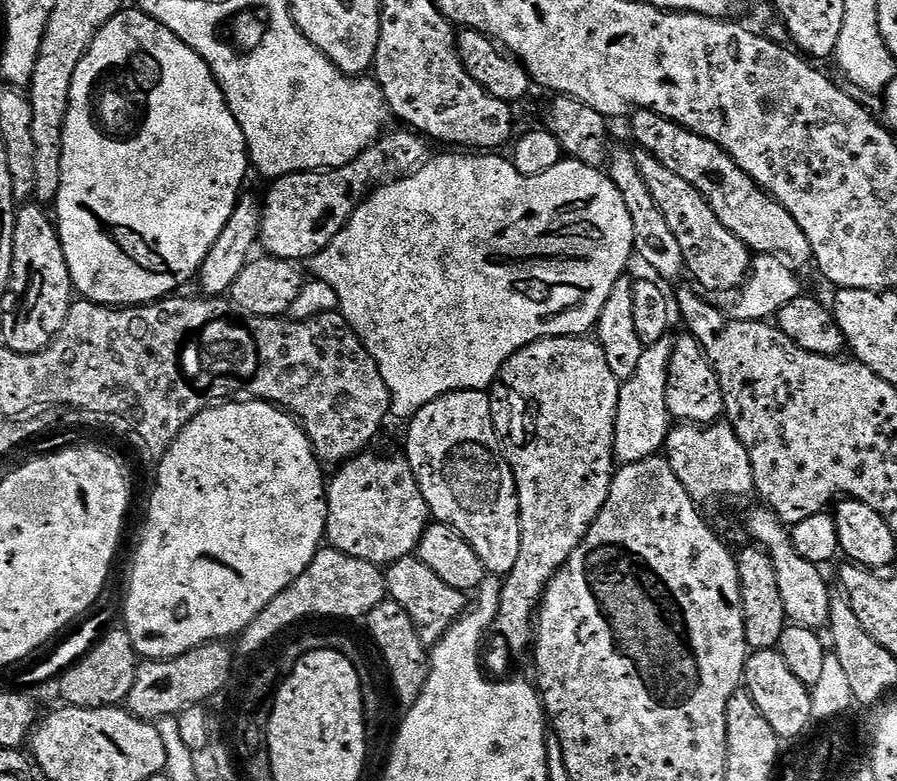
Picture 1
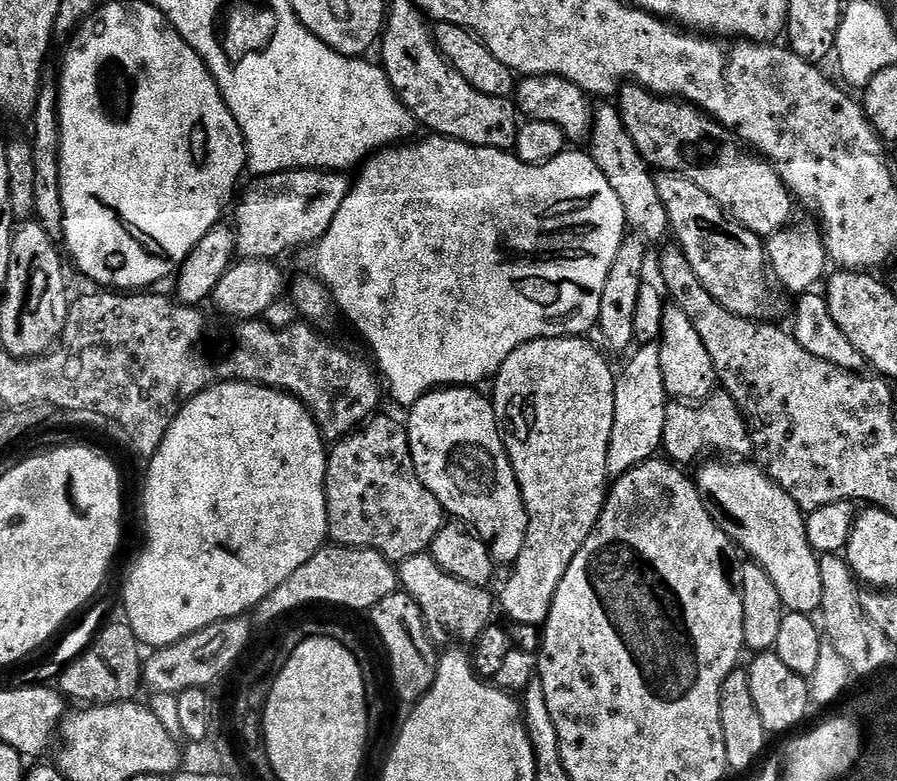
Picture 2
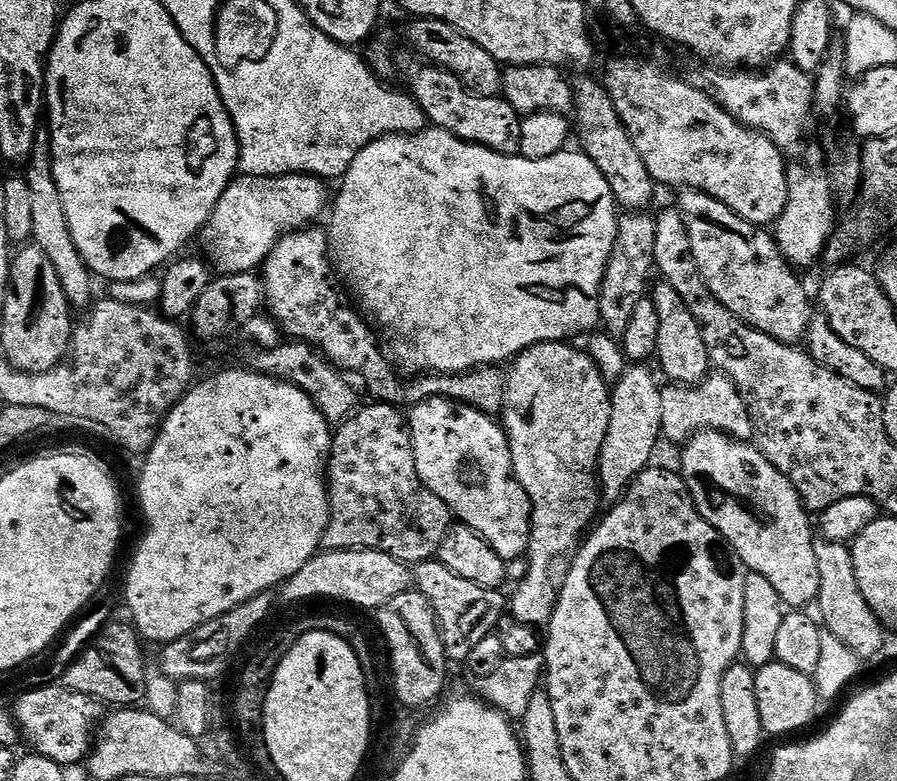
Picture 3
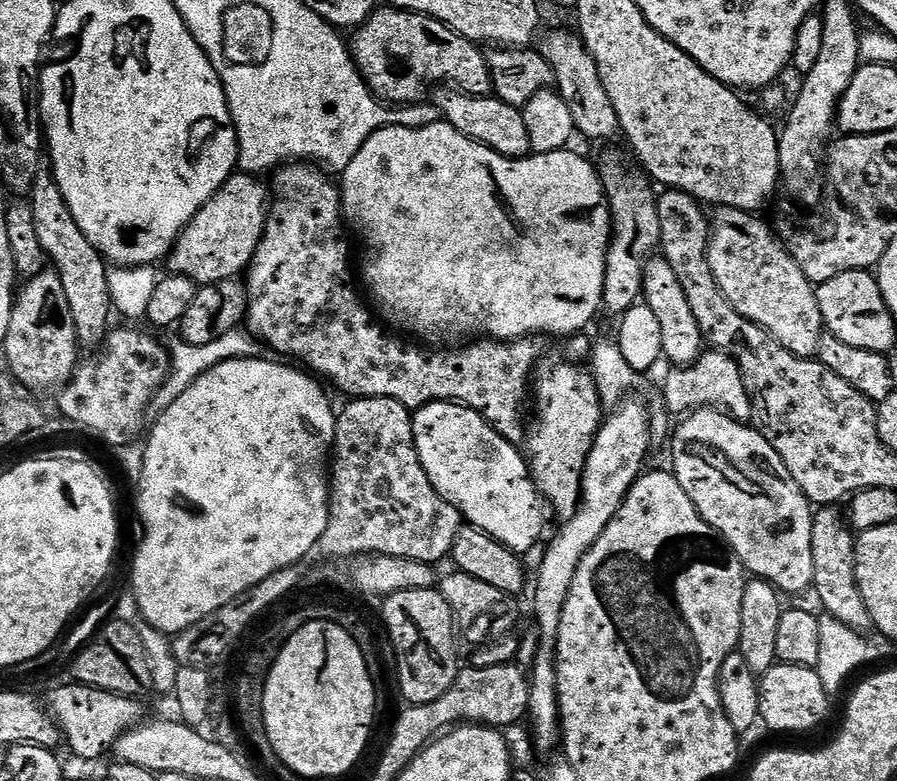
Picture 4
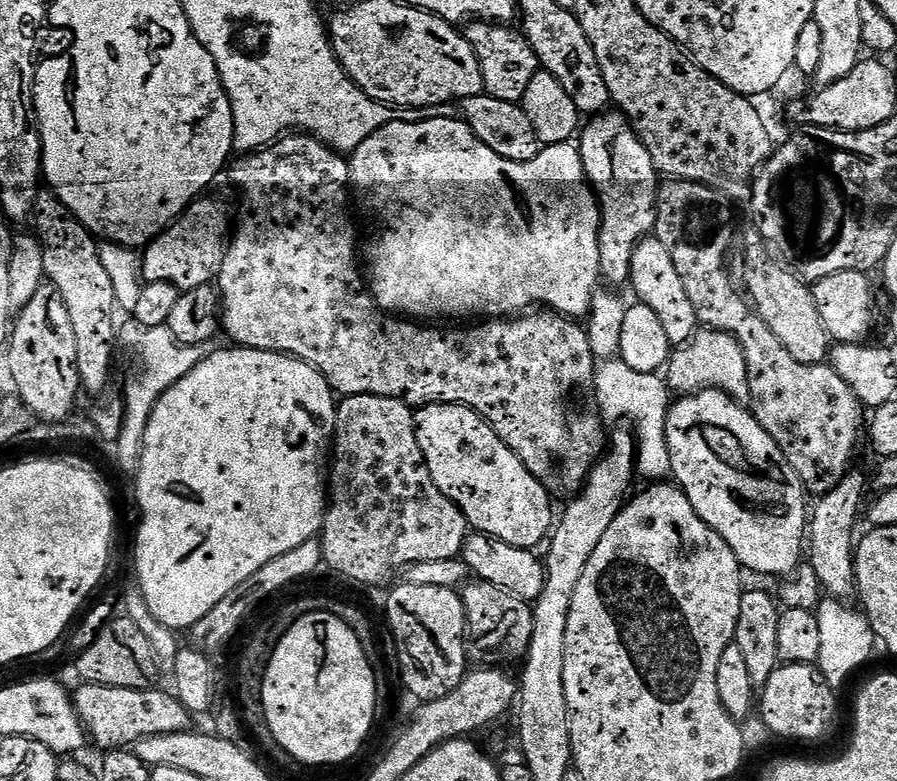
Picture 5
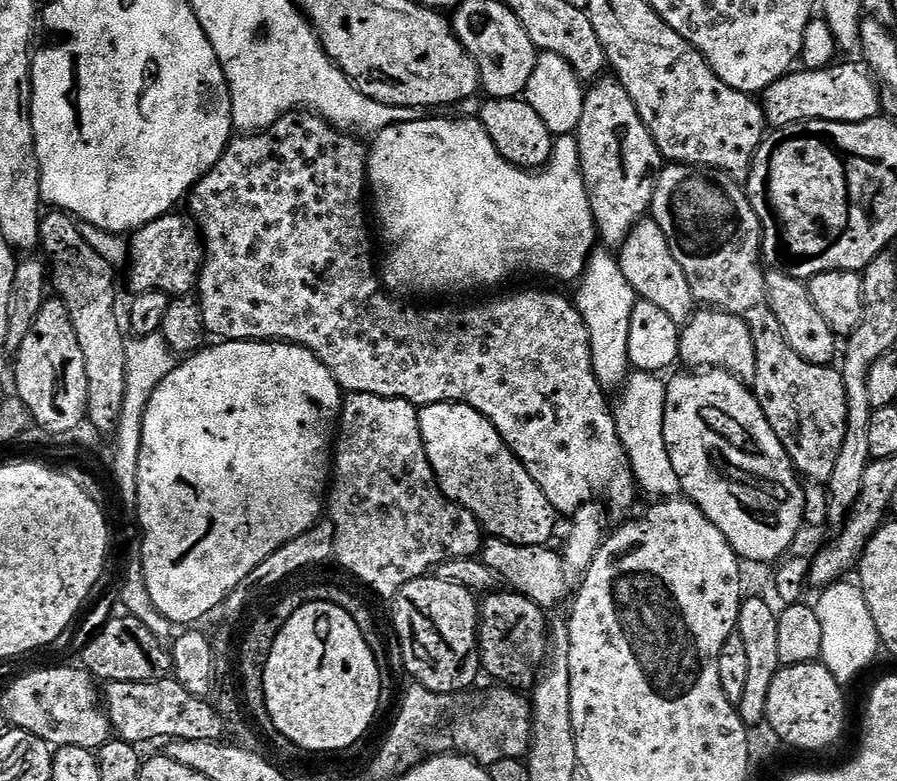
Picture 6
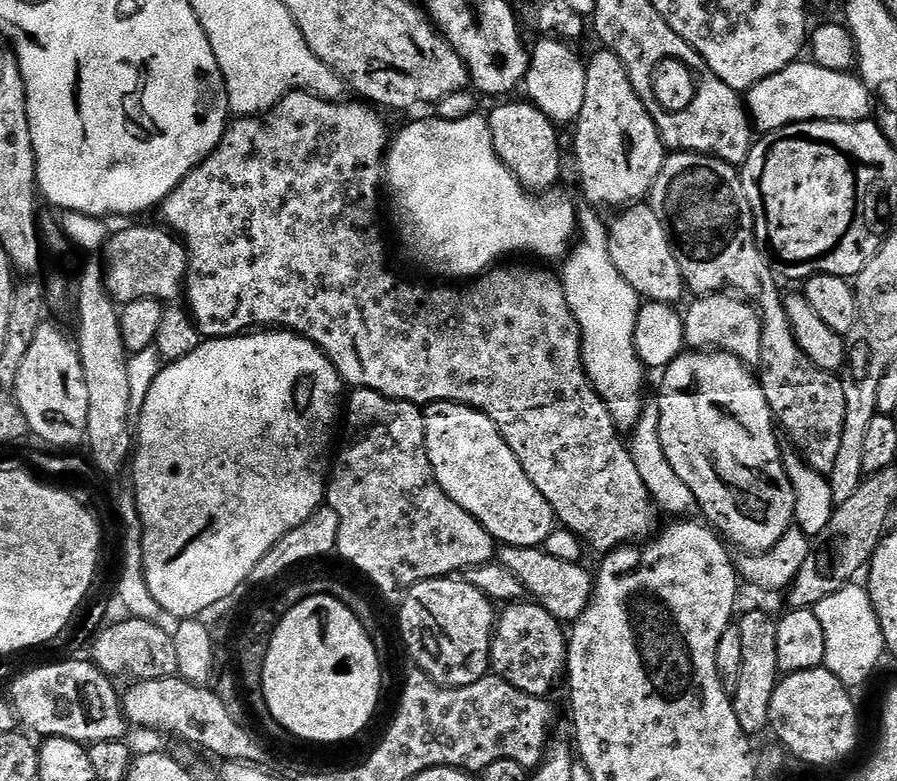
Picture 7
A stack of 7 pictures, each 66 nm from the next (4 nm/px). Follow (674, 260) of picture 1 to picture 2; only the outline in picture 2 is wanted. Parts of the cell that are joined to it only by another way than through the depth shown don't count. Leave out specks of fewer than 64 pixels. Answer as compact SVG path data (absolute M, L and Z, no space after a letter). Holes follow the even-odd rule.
M600 102L595 105L592 114L592 135L590 137L590 155L592 160L606 174L606 182L618 194L618 202L622 202L622 210L628 219L628 228L646 242L660 240L669 235L666 206L662 206L662 198L658 195L658 186L653 169L644 161L638 146L634 146L634 138L626 130L620 117L620 109L615 103Z

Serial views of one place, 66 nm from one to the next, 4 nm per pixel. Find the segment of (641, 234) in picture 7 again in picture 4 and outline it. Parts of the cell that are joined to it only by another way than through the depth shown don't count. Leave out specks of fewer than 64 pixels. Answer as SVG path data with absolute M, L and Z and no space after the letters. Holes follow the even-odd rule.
M653 255L646 262L642 278L643 303L654 310L654 315L662 329L663 359L669 360L669 365L683 366L692 364L705 351L706 341L702 330L698 330L698 321L694 319L694 310L690 310L690 302L686 298L686 290L682 290L682 282L678 282L678 274L674 274L674 266L665 260L663 255Z

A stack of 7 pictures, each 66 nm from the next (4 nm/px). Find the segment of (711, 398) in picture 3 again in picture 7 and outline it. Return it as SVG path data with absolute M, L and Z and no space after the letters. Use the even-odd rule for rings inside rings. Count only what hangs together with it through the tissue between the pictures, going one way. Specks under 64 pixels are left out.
M713 294L693 299L684 317L684 343L692 350L719 350L737 356L742 363L760 363L760 318L753 305L732 294Z

